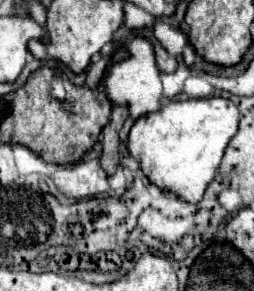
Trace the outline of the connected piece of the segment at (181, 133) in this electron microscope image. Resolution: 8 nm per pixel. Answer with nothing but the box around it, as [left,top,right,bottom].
[128,97,238,203]

